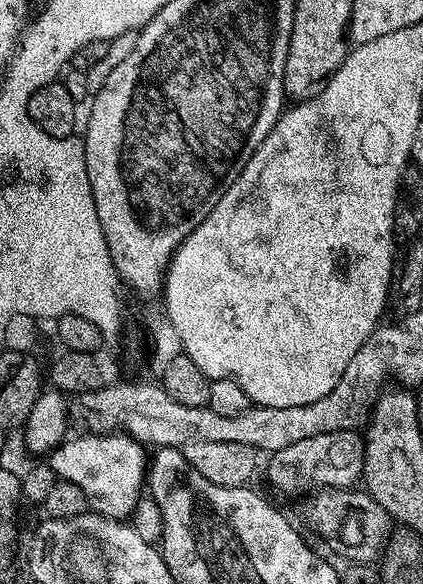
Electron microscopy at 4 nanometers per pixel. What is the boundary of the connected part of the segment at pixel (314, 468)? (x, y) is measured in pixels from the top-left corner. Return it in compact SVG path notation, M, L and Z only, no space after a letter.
M355 430L316 434L316 438L292 442L292 446L273 453L264 464L266 480L282 496L298 496L301 492L313 494L324 488L353 489L357 485L354 483L362 480L365 449L363 437Z

